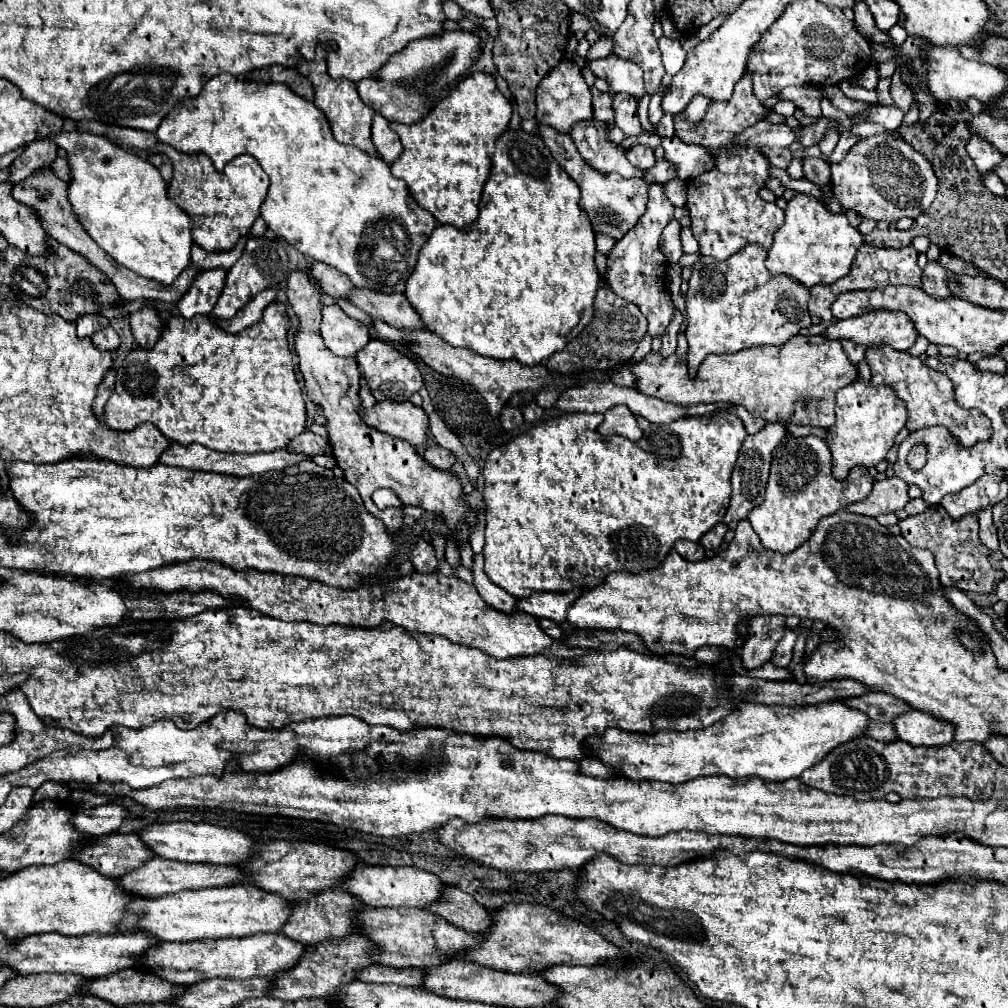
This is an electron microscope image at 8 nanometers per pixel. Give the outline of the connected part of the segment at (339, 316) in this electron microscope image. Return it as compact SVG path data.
M322 306L322 326L320 336L326 348L336 356L356 356L360 348L370 342L368 328L346 316L338 306Z

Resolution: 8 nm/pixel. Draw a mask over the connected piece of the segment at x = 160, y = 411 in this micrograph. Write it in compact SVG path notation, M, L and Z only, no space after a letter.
M282 302L266 306L262 320L252 326L256 330L248 328L242 334L226 334L208 316L196 316L188 322L182 316L170 318L152 350L138 348L128 352L122 368L118 368L114 392L104 406L106 426L116 432L126 432L150 422L170 442L184 446L198 442L216 452L254 454L286 448L292 438L304 432L306 424L306 406L288 346L289 325L290 318Z

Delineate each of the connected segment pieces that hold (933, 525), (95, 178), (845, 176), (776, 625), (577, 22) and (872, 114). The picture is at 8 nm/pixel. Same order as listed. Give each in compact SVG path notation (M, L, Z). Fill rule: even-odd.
M930 506L922 514L900 520L898 526L902 528L902 536L908 544L934 552L940 582L946 588L958 588L962 592L994 592L996 570L988 562L988 548L978 538L978 516L952 520L942 506Z
M58 132L50 134L49 138L68 152L68 162L72 168L68 198L82 226L96 240L96 244L104 248L118 264L130 268L132 272L162 284L172 284L180 272L190 266L190 248L194 240L190 234L192 222L186 212L180 210L178 204L174 204L168 196L168 184L160 176L160 170L156 170L156 166L152 166L148 160L134 156L96 134Z
M878 134L866 140L860 140L856 146L852 146L850 154L844 156L842 162L832 164L832 194L840 200L844 208L856 210L862 218L872 220L886 220L886 222L898 222L900 218L916 218L922 212L930 208L930 204L936 198L936 174L932 170L932 164L918 154L910 144L904 140L896 140L888 134Z
M784 616L754 618L750 624L750 636L742 648L742 668L754 670L770 662L776 644L782 640L782 632L784 632Z
M570 12L570 30L572 32L578 32L578 30L586 32L588 28L590 28L590 24L588 24L588 20L584 16L580 16L578 12Z
M878 104L878 106L874 106L874 108L870 108L866 114L864 114L864 118L866 120L870 120L870 122L876 122L876 124L882 124L884 128L892 128L892 130L896 130L898 126L900 126L900 122L902 122L902 118L904 118L904 112L898 108L898 106L882 106L882 104Z

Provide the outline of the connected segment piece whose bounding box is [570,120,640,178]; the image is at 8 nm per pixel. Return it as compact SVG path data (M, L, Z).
M580 122L570 132L580 156L586 164L590 164L598 172L618 172L622 178L640 176L638 168L634 168L622 148L612 144L606 136L606 126L598 122Z

